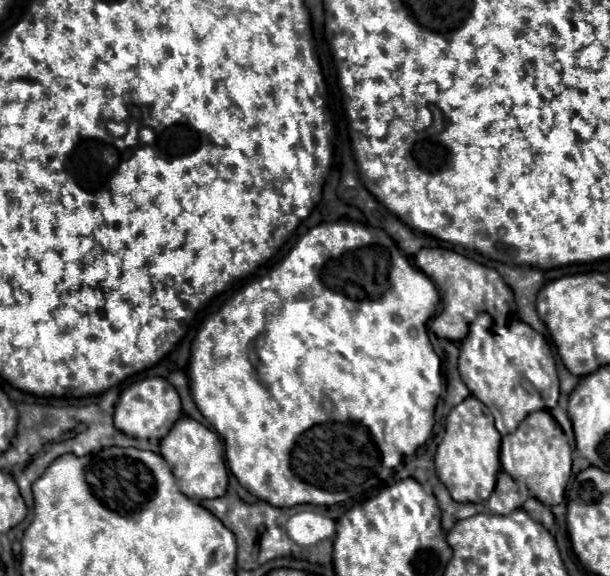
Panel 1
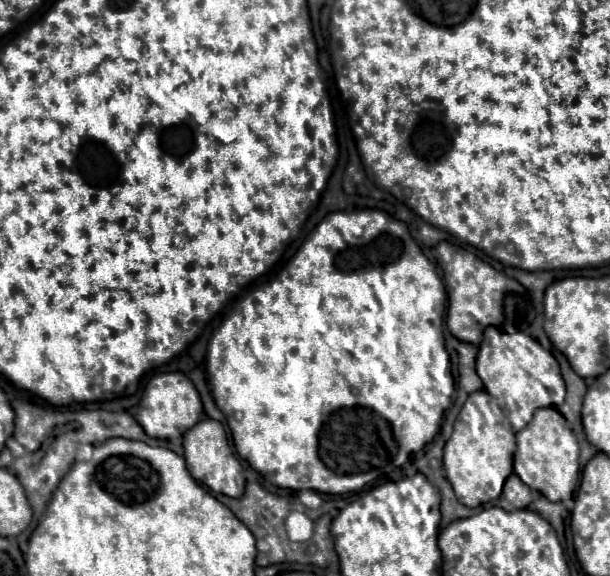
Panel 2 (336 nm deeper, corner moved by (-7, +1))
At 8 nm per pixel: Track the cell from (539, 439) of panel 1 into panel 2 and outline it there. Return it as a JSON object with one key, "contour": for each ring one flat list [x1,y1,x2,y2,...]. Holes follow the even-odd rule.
{"contour":[[554,407,538,409,530,423,516,433,516,457,514,459,514,473,528,485,532,481,532,489,540,491,550,501,568,501,574,495,574,487,577,488,582,467,580,466,581,448,574,434,570,429,570,423,558,413],[526,467,526,469,524,469],[530,475,532,477,530,477]]}

